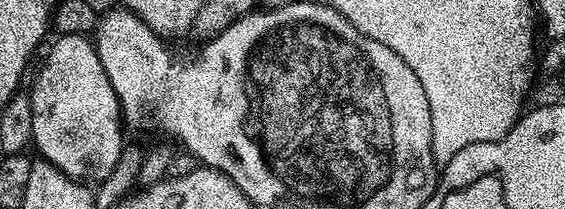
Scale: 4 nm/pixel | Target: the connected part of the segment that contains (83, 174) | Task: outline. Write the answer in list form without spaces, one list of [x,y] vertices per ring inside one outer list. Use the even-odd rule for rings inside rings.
[[[62,32],[56,36],[39,72],[35,75],[35,84],[29,90],[33,133],[31,143],[40,151],[42,162],[51,163],[58,171],[71,179],[80,181],[100,181],[110,176],[114,166],[123,155],[125,141],[119,132],[121,112],[119,99],[105,77],[104,66],[96,53],[94,42],[82,32]]]

